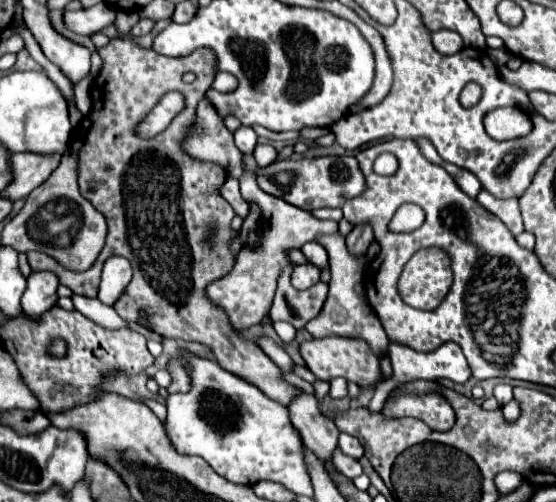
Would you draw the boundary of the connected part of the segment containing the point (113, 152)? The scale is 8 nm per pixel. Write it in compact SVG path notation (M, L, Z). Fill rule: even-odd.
M128 36L112 38L104 48L98 48L98 54L104 60L104 66L100 74L92 82L92 110L88 116L84 116L72 130L70 138L70 150L78 156L78 184L80 192L100 210L108 220L108 238L104 244L104 250L100 252L98 260L86 270L86 272L72 272L64 270L54 258L48 258L40 252L30 252L28 260L34 272L54 272L60 280L60 284L68 286L74 294L94 298L100 284L100 272L106 258L118 254L126 256L132 264L134 276L122 296L116 300L114 310L128 322L136 322L136 310L144 306L148 314L152 314L152 330L156 334L162 334L166 338L184 340L184 342L200 342L206 344L220 366L224 366L228 372L252 382L258 386L268 398L288 406L288 402L298 394L298 388L284 382L280 378L280 368L250 340L242 336L242 332L232 330L232 324L228 322L228 314L200 314L200 300L206 298L206 286L212 284L216 278L226 276L234 266L234 254L228 250L228 238L232 238L230 222L234 218L232 206L222 198L220 188L226 180L226 174L220 166L214 166L212 162L196 162L188 158L180 150L180 140L184 138L192 118L196 104L204 98L206 90L212 86L216 78L216 54L210 48L198 48L188 56L182 58L168 58L160 56L154 50L140 48L132 42ZM184 72L194 72L196 80L192 84L182 82ZM170 90L180 92L186 98L186 108L174 116L170 126L154 136L152 140L140 140L134 134L134 126L158 104L158 100L168 94ZM156 222L164 222L164 230L156 230Z

